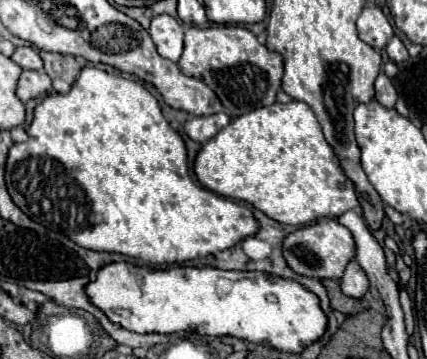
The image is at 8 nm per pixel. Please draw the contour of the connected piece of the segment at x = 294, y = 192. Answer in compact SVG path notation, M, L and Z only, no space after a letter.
M275 102L233 118L229 126L201 146L193 170L205 188L225 198L245 200L269 218L289 226L305 226L317 218L337 218L359 206L351 180L341 172L339 160L305 102Z

